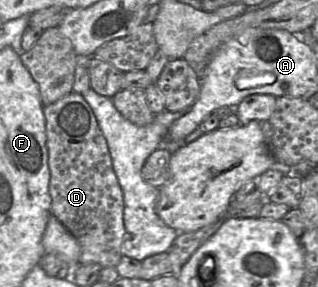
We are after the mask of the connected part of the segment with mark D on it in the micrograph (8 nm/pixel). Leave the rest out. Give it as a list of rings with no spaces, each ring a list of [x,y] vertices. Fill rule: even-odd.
[[[73,91],[54,103],[43,106],[43,112],[50,171],[51,215],[55,216],[78,242],[81,249],[79,265],[99,263],[103,268],[116,267],[122,258],[121,247],[126,233],[123,192],[97,119],[83,95]]]

